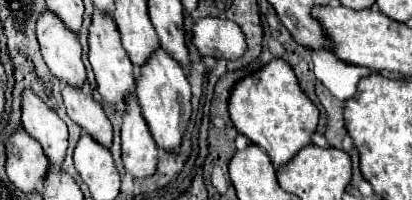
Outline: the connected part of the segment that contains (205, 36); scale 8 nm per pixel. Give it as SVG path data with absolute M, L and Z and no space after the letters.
M205 17L193 25L193 45L203 57L241 59L247 51L247 39L241 27L229 19Z

